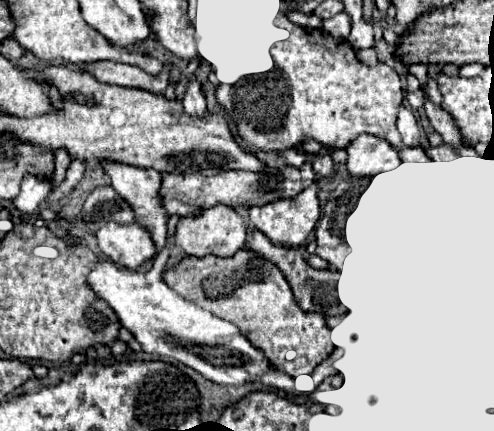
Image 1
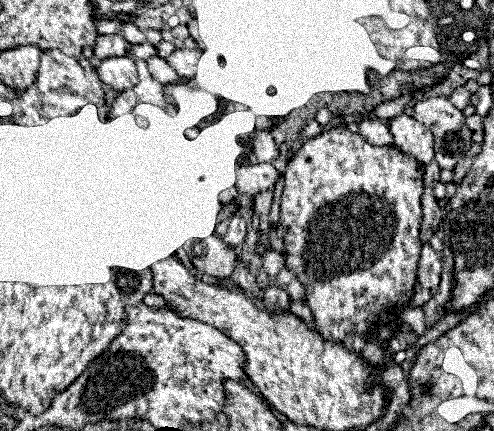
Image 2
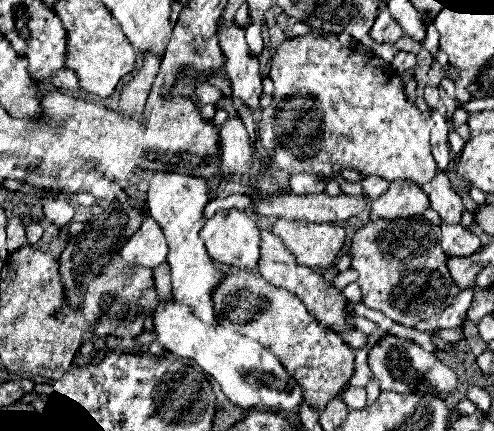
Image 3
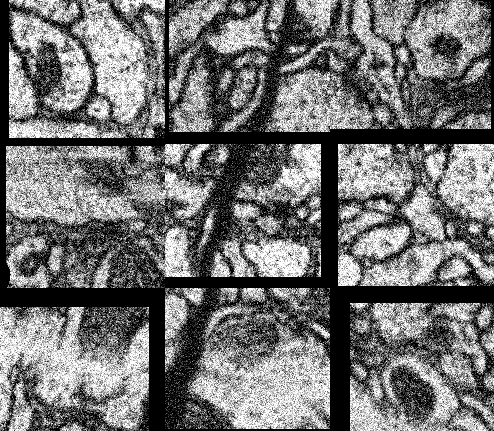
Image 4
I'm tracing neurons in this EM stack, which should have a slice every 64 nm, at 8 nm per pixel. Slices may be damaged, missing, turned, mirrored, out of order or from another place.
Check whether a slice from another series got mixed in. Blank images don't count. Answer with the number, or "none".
2

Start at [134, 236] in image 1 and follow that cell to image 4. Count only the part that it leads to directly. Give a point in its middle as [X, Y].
[171, 314]

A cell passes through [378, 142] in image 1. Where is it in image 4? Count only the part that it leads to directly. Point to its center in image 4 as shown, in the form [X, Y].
[384, 241]

